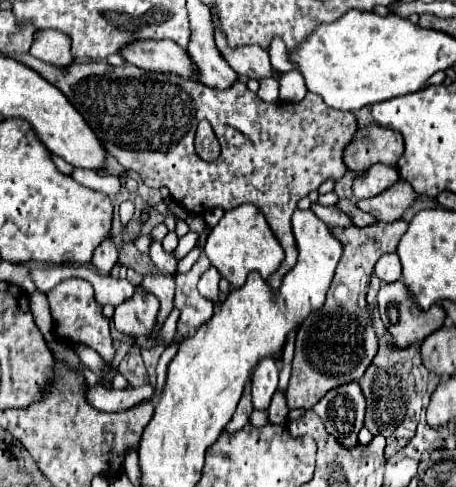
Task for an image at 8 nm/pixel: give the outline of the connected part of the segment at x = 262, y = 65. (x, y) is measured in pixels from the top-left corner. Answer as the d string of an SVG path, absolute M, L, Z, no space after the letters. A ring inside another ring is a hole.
M216 23L214 27L214 41L220 51L220 55L226 59L226 63L240 75L240 77L250 77L250 79L262 79L272 75L270 59L266 49L262 47L230 47L226 41L224 31Z

